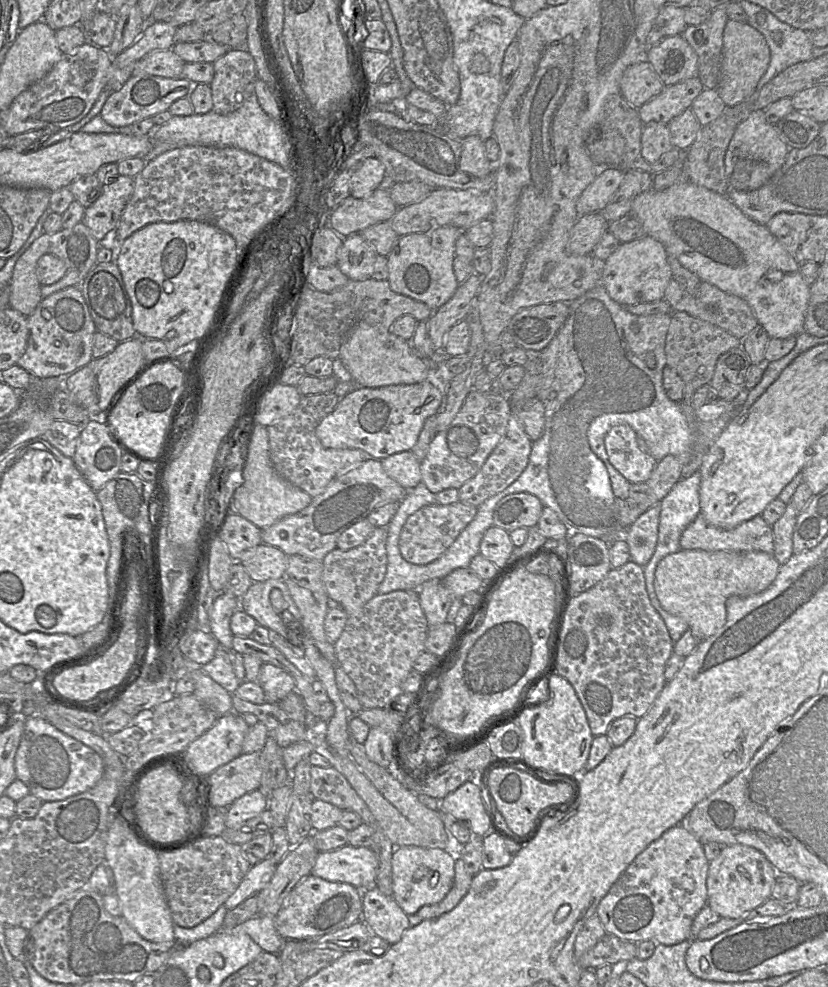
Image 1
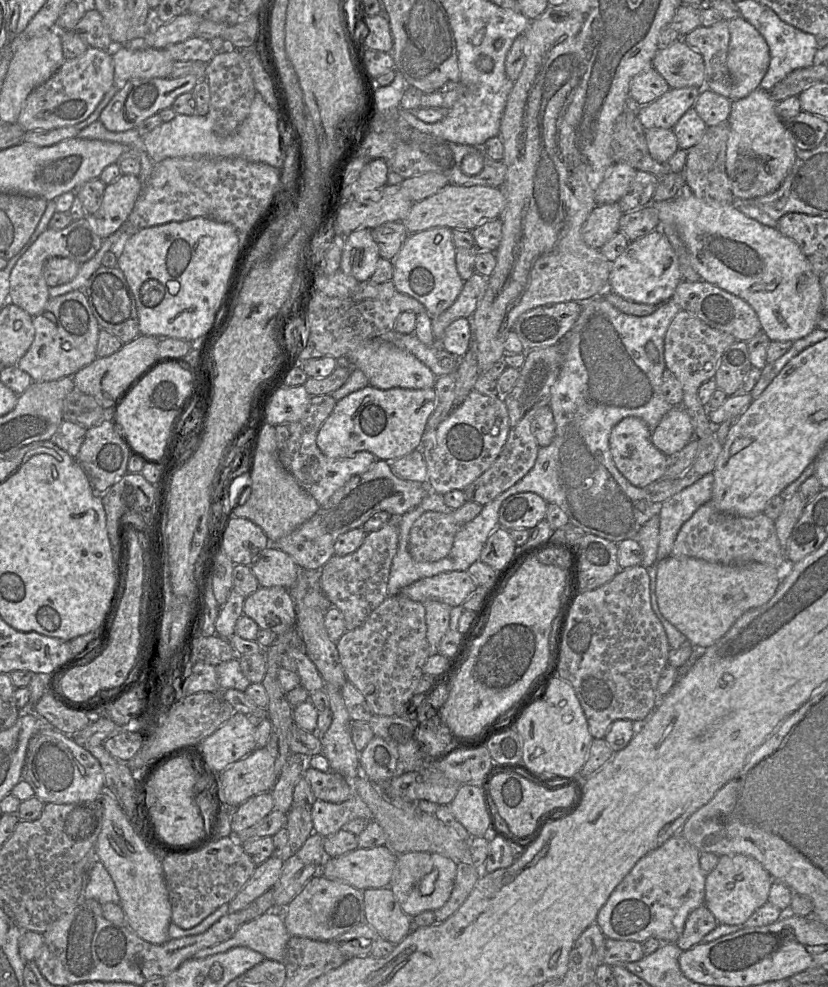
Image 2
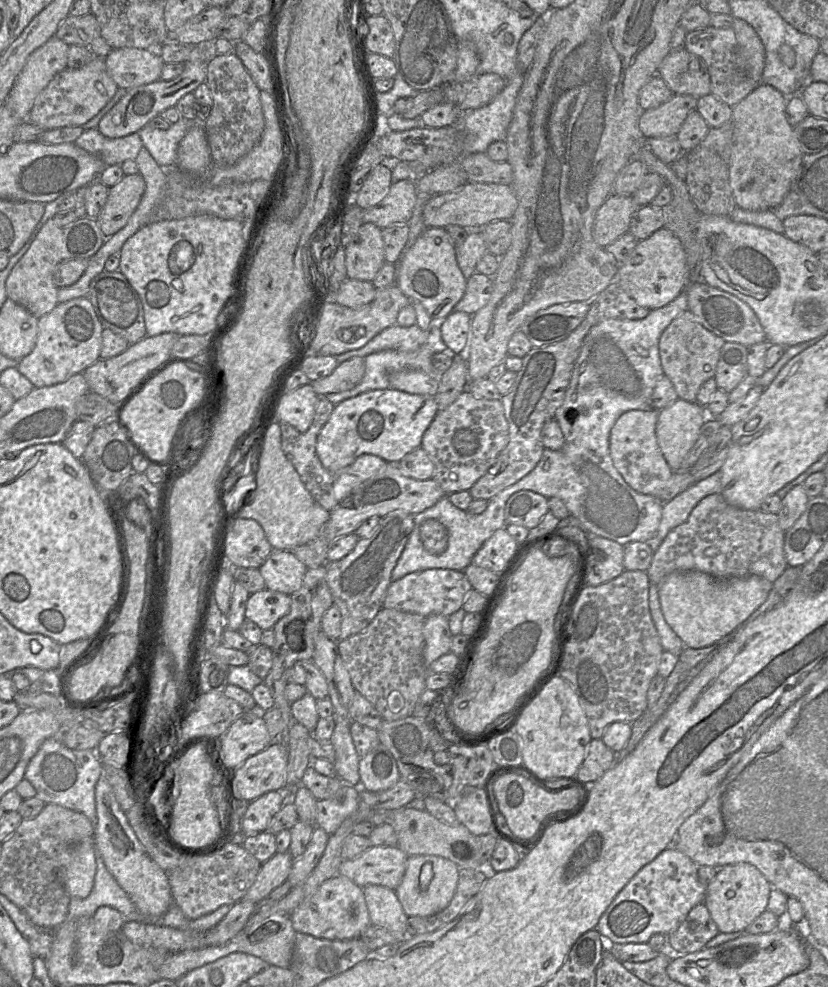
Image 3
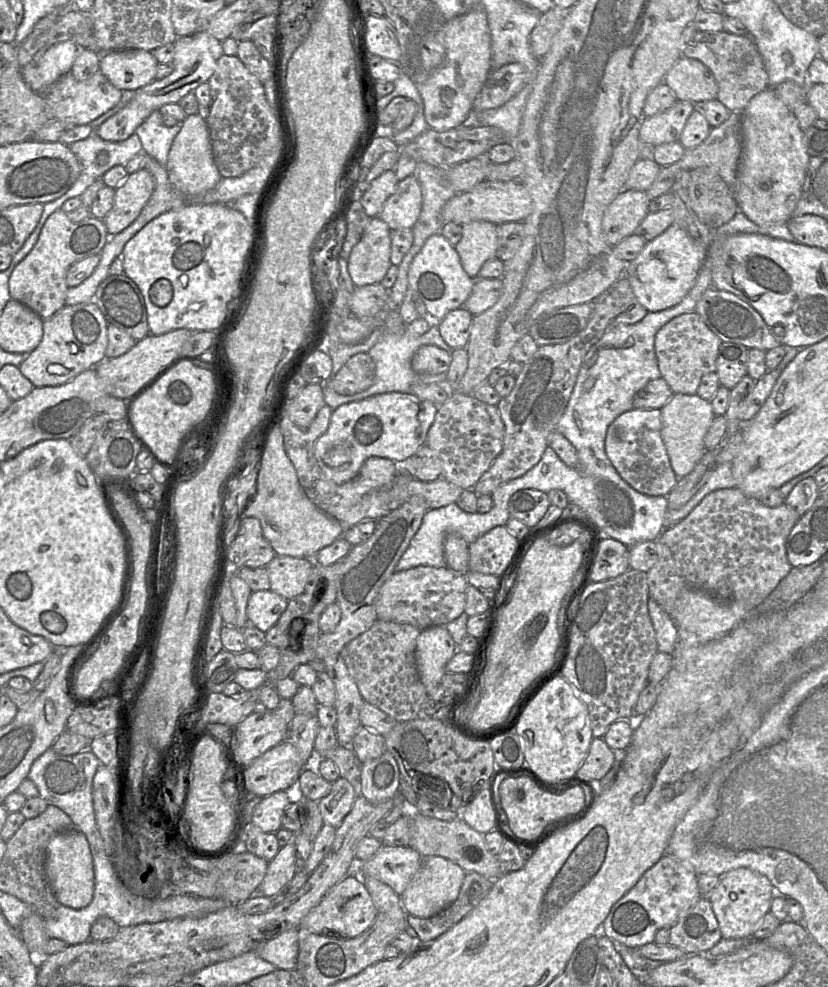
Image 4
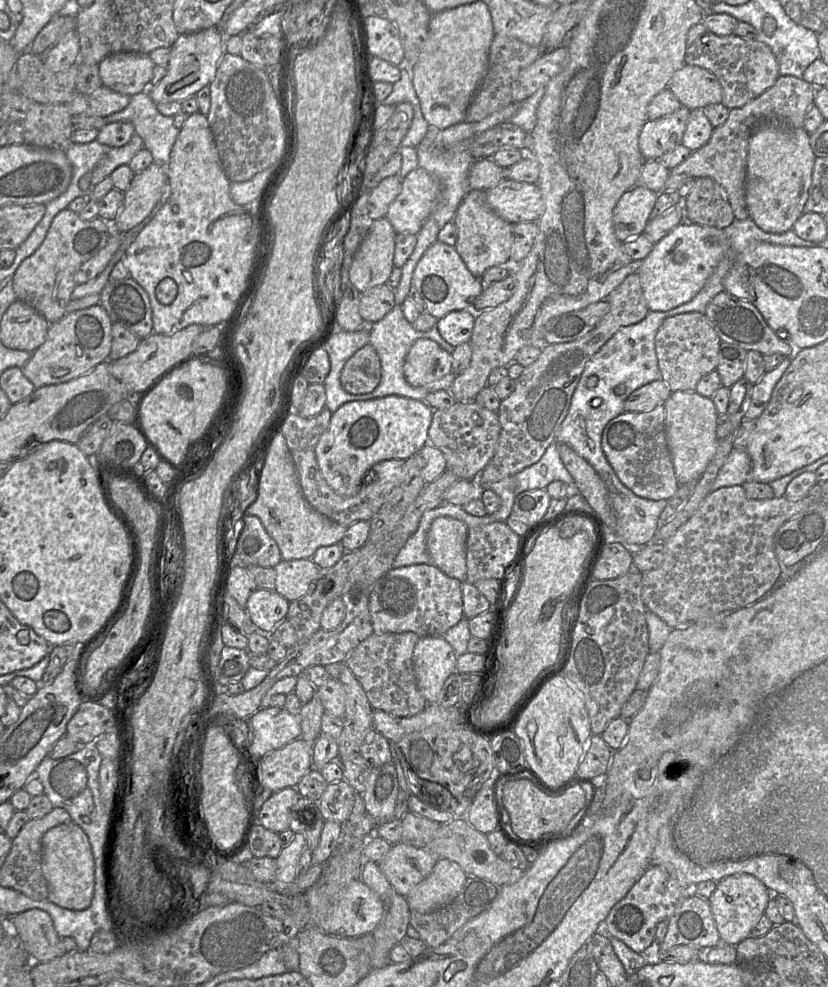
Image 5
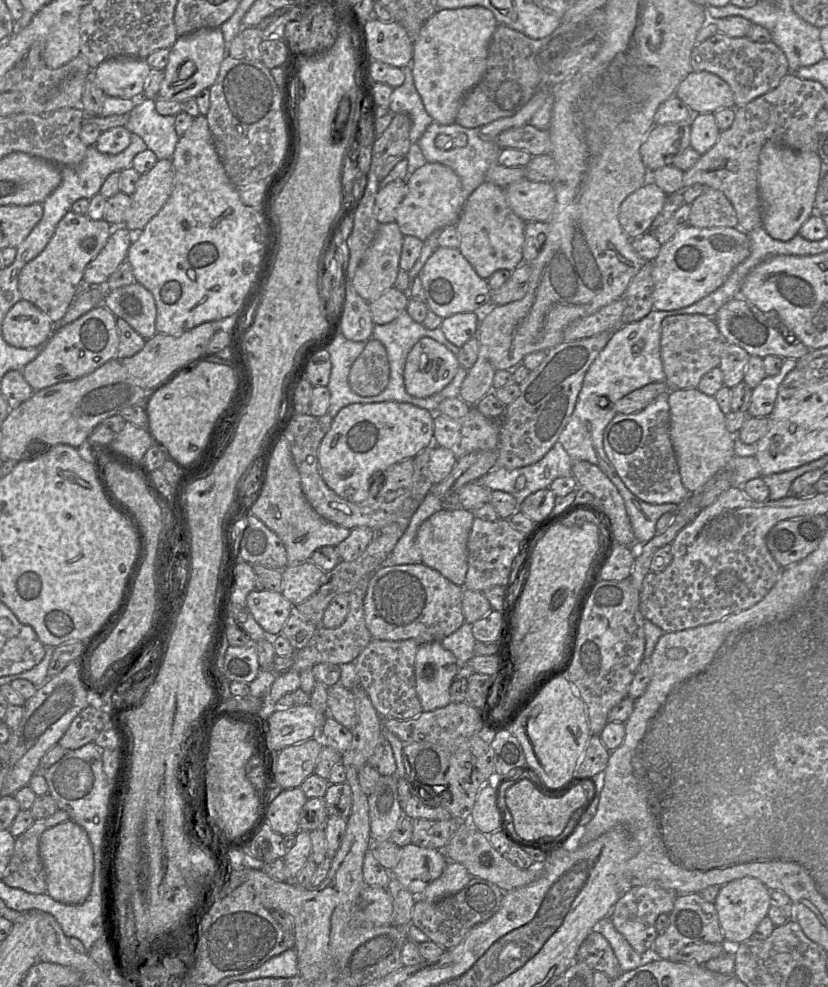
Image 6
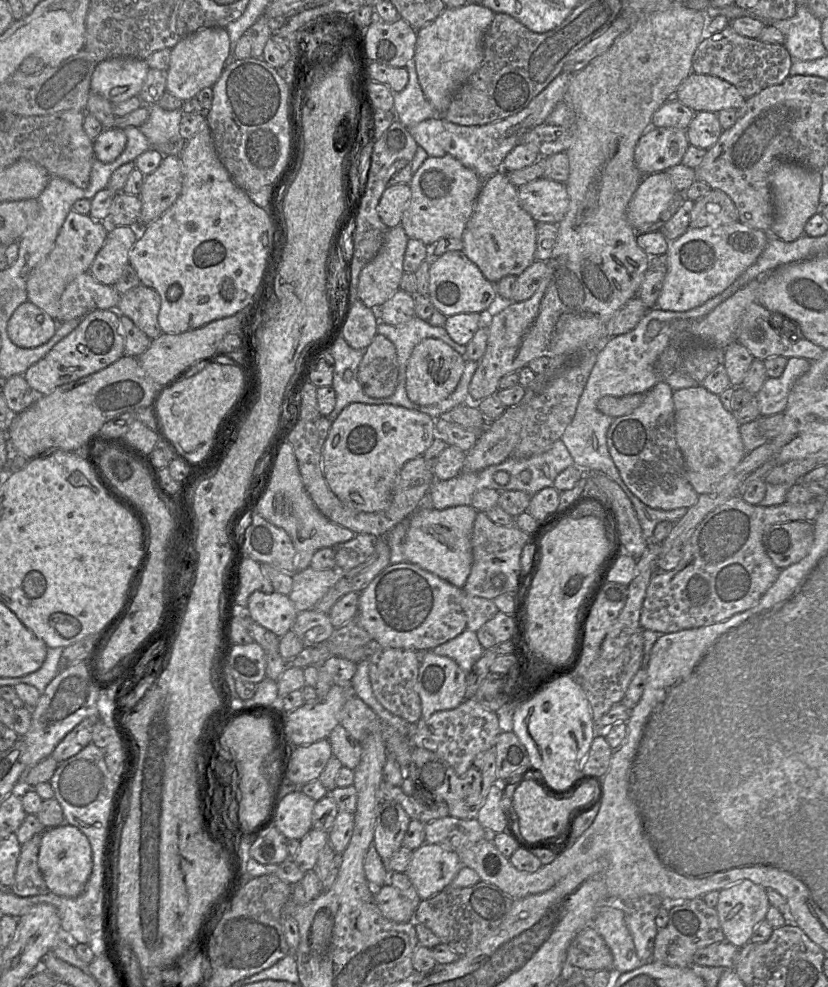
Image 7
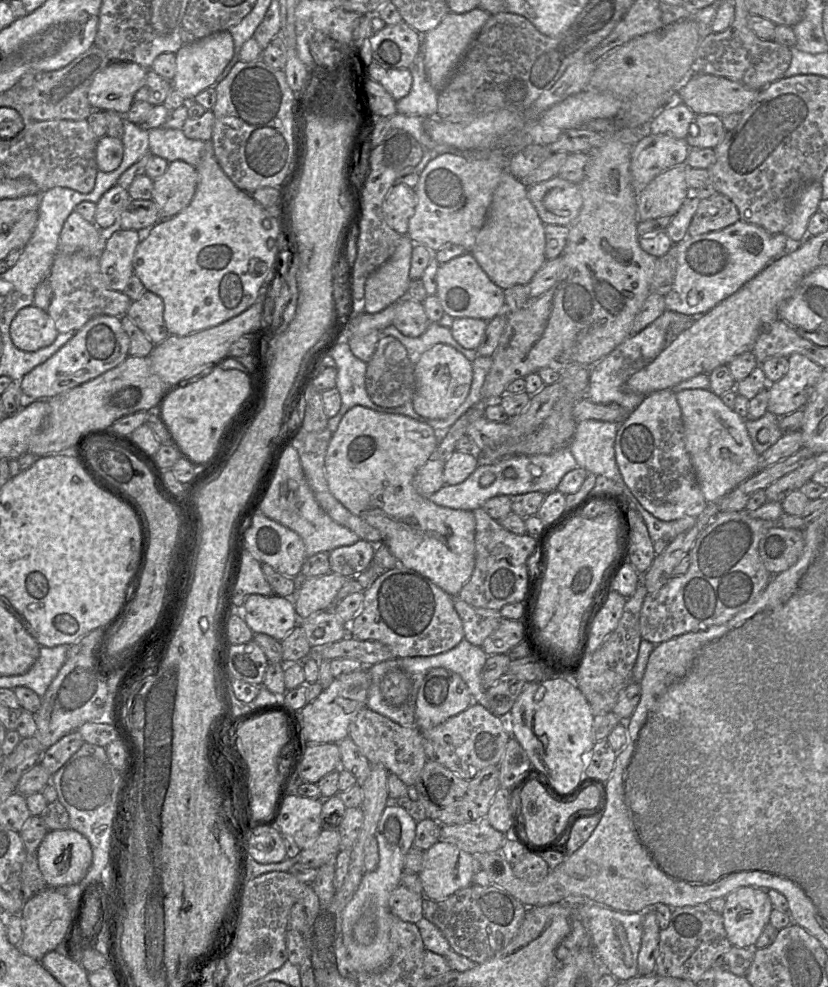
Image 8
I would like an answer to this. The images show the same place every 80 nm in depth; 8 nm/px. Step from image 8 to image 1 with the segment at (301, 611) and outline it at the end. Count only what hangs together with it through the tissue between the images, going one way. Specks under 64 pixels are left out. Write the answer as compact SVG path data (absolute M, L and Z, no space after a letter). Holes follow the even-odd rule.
M261 543L243 552L240 560L234 562L241 562L253 582L263 582L269 579L282 579L287 568L288 555L277 547Z

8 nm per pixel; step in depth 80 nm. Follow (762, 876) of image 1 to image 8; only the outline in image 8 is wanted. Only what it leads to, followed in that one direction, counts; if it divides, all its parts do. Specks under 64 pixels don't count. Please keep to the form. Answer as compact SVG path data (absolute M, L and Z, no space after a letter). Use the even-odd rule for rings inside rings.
M743 887L727 895L722 919L731 946L755 948L772 910L773 905L763 889Z

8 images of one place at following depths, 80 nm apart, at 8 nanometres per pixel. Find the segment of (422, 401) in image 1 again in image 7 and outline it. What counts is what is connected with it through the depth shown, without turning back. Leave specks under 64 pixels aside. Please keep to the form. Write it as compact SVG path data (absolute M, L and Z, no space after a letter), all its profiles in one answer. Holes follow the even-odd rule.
M351 403L332 423L322 449L322 469L332 492L347 506L379 512L392 502L395 481L409 460L422 456L437 437L435 419L401 406Z

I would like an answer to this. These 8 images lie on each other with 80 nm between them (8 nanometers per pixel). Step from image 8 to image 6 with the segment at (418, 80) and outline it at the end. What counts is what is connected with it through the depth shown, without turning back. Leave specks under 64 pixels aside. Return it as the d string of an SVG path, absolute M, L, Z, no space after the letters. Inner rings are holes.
M413 61L401 68L405 80L402 85L393 89L389 108L396 113L405 113L411 119L409 139L411 144L417 143L427 127L433 122L426 112L422 99L415 87L413 79Z

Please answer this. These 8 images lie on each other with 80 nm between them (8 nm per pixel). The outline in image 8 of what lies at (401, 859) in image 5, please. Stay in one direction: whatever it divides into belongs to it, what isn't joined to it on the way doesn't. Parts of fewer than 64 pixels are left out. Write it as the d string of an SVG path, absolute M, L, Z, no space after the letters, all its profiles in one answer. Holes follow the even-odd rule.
M439 841L423 852L424 868L418 875L422 882L425 899L441 901L458 890L469 887L472 885L474 874L480 869L476 856L461 850L451 842Z

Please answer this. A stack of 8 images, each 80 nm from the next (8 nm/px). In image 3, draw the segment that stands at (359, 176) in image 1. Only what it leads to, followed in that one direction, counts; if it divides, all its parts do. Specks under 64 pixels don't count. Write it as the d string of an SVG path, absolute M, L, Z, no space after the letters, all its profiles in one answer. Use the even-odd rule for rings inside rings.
M378 164L369 173L362 188L357 193L353 193L354 204L362 209L377 205L391 185L391 170L383 164Z

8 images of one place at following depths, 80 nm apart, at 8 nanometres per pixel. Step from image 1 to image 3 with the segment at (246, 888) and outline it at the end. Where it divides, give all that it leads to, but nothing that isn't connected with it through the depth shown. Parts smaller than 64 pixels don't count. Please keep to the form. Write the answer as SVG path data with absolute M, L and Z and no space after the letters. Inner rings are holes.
M277 852L269 860L262 863L254 884L240 901L259 903L275 888L282 885L288 878L293 858L290 853Z

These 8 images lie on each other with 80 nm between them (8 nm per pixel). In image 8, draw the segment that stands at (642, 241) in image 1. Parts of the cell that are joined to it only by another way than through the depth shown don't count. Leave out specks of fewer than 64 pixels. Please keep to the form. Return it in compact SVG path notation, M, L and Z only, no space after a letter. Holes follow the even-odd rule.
M741 220L717 231L690 236L676 243L678 261L673 287L665 297L666 310L685 315L705 314L735 293L771 262L786 255L788 237L772 234Z

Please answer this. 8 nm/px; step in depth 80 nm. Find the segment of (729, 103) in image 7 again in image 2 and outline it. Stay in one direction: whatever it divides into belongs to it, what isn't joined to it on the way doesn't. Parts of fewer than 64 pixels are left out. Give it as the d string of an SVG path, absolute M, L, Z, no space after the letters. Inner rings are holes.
M682 38L661 47L652 60L652 67L671 88L705 87L705 65L702 55Z

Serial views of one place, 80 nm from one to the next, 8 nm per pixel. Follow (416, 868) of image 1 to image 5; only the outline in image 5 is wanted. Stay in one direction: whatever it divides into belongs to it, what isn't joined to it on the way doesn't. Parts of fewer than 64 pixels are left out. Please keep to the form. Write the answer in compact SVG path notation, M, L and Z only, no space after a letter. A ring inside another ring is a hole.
M438 858L431 874L406 896L411 910L430 913L450 904L462 891L467 874L449 859Z

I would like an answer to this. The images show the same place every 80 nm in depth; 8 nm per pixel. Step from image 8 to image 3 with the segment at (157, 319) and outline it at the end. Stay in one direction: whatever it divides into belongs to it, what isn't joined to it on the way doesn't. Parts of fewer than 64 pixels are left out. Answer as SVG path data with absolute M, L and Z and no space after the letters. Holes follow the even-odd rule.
M103 270L98 274L91 281L87 298L103 327L123 337L129 345L135 344L147 336L141 298L119 270L114 272Z

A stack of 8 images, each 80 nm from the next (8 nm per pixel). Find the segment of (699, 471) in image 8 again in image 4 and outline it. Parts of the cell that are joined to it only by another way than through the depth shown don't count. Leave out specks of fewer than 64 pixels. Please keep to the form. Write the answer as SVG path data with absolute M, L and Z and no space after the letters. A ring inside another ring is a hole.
M673 394L661 409L661 435L678 479L689 474L706 451L704 437L714 418L711 402L695 395Z

